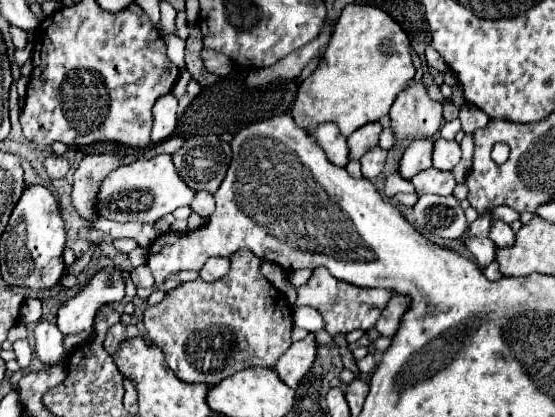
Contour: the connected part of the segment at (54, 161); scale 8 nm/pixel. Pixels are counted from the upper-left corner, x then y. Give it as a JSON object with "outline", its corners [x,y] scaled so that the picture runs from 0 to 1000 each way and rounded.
{"outline":[[[92,369],[81,388],[77,388],[77,403],[85,408],[85,417],[92,427],[117,427],[121,408],[124,408],[124,384],[117,374],[103,374],[103,369]]]}

